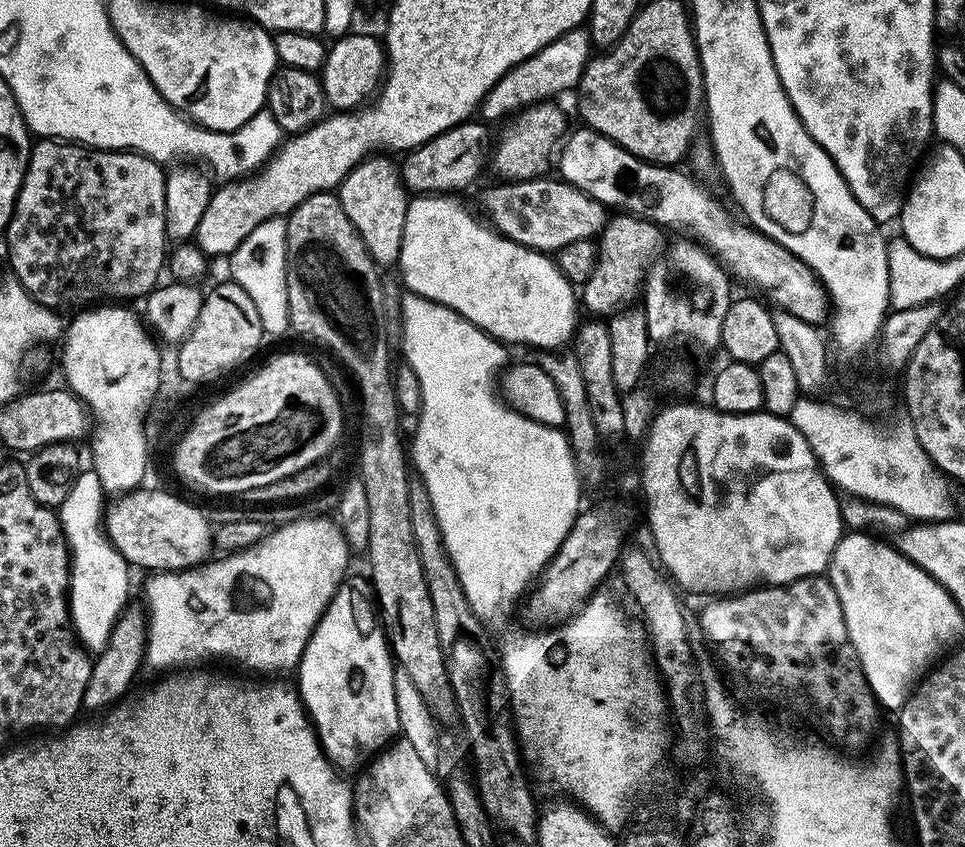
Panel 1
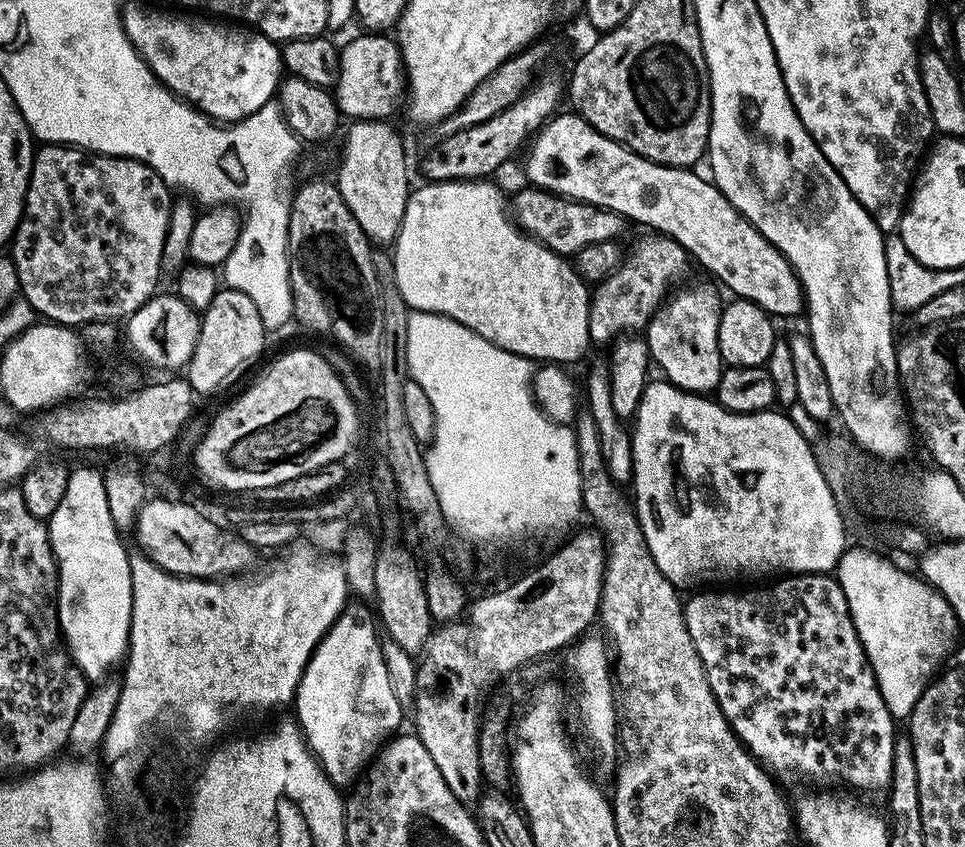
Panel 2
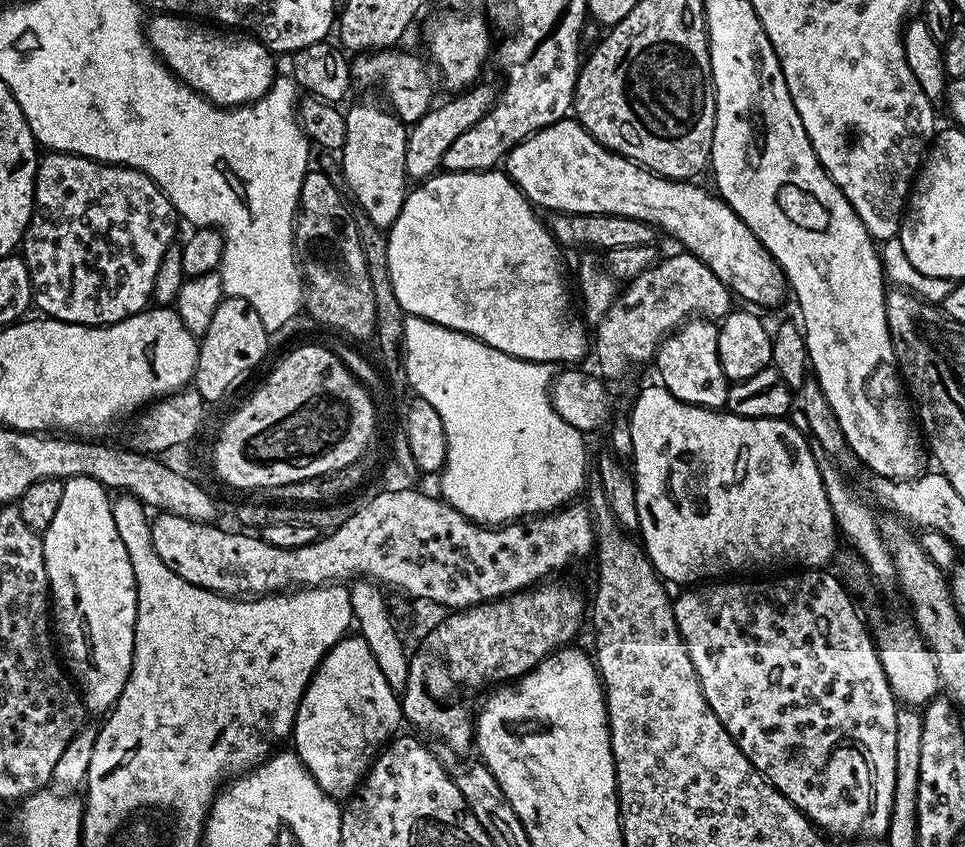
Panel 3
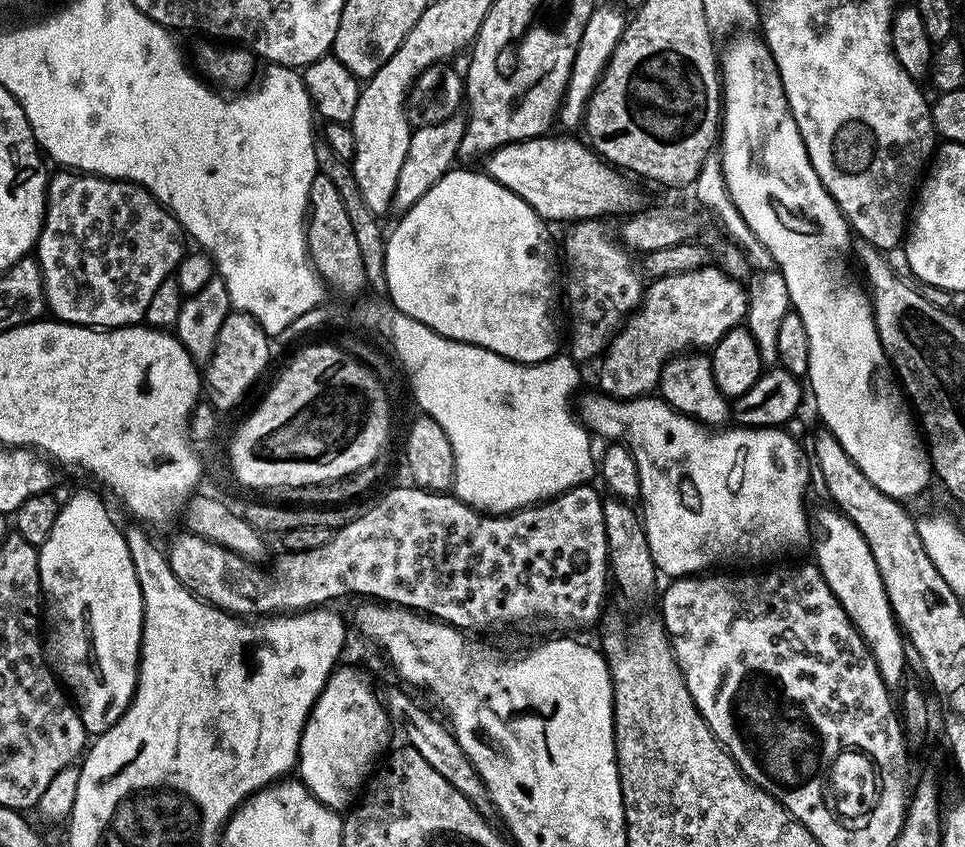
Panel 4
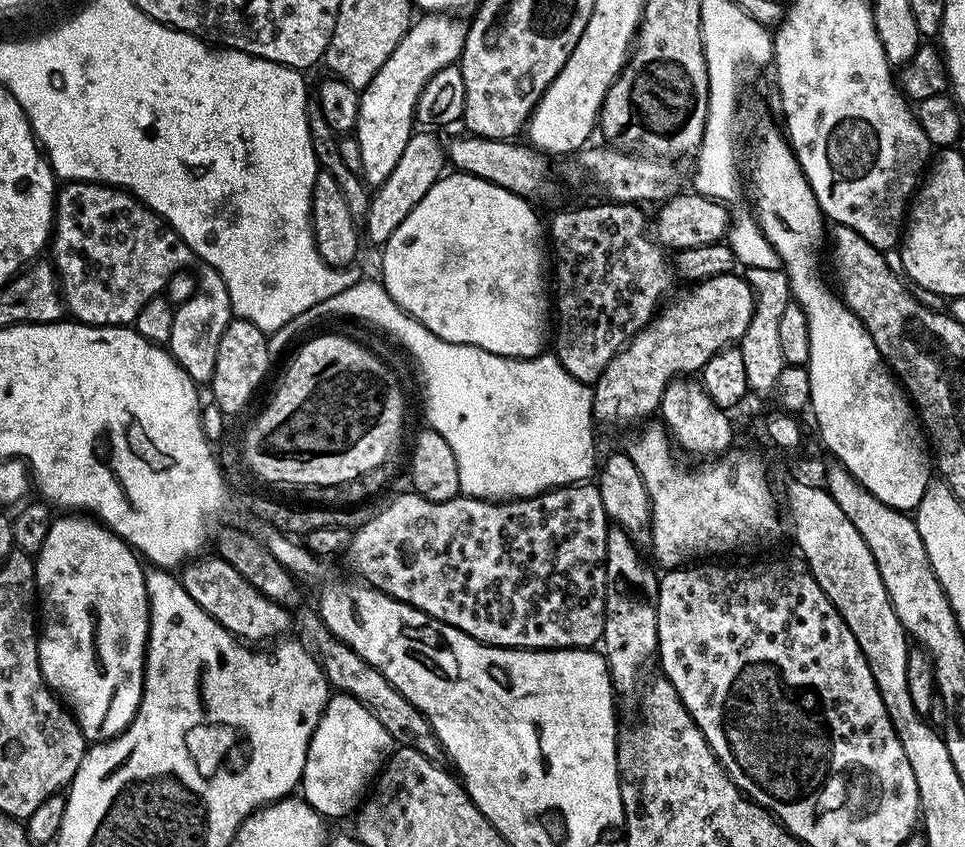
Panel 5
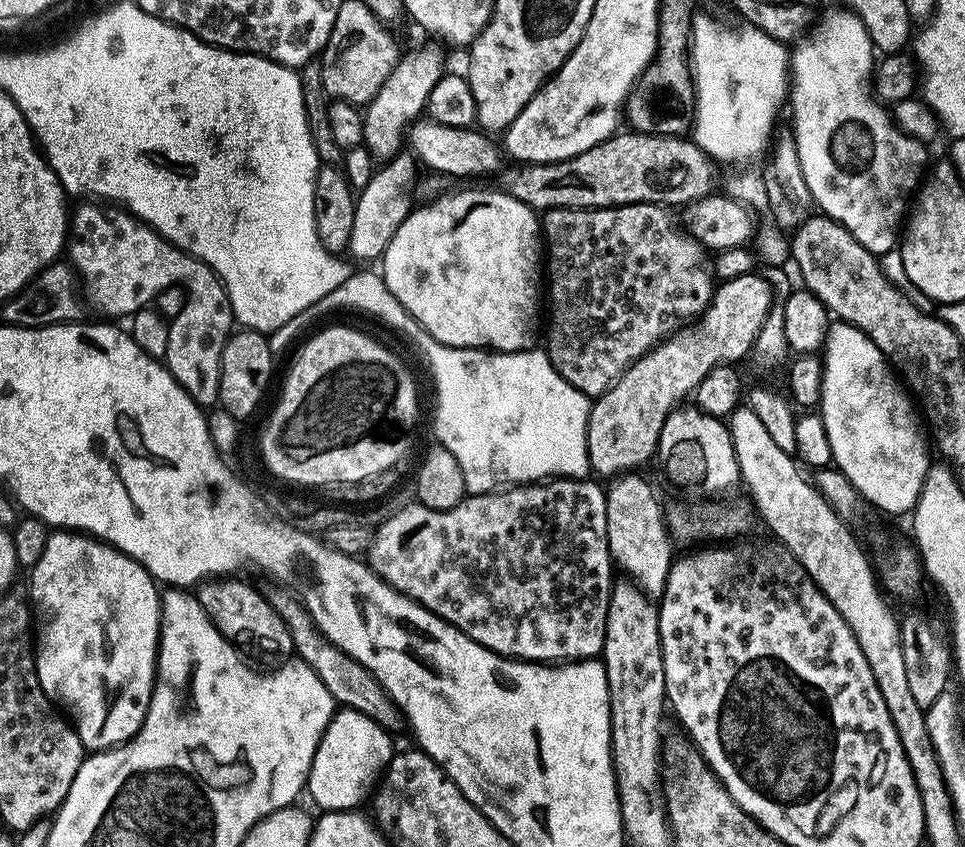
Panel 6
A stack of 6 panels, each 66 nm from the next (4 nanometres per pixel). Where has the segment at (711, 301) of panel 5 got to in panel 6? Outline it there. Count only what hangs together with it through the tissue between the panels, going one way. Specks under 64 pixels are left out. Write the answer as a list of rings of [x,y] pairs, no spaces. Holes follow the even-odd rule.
[[[749,274],[723,281],[713,293],[712,304],[714,310],[705,312],[691,326],[681,327],[668,339],[660,341],[655,348],[650,349],[640,360],[634,361],[625,369],[607,392],[591,401],[588,409],[586,446],[591,471],[597,472],[597,477],[619,478],[625,474],[635,473],[651,456],[657,455],[662,426],[668,415],[681,407],[687,401],[684,400],[687,396],[689,399],[695,393],[699,384],[715,367],[735,365],[735,360],[747,357],[751,353],[759,331],[762,330],[763,323],[766,322],[774,305],[774,291],[763,275]]]

